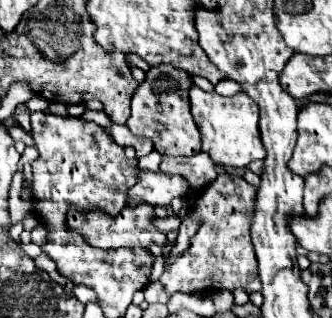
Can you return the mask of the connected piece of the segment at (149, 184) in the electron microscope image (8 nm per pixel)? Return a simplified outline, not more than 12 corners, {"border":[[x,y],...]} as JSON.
{"border":[[141,171],[131,195],[143,203],[169,205],[183,199],[181,175]]}

